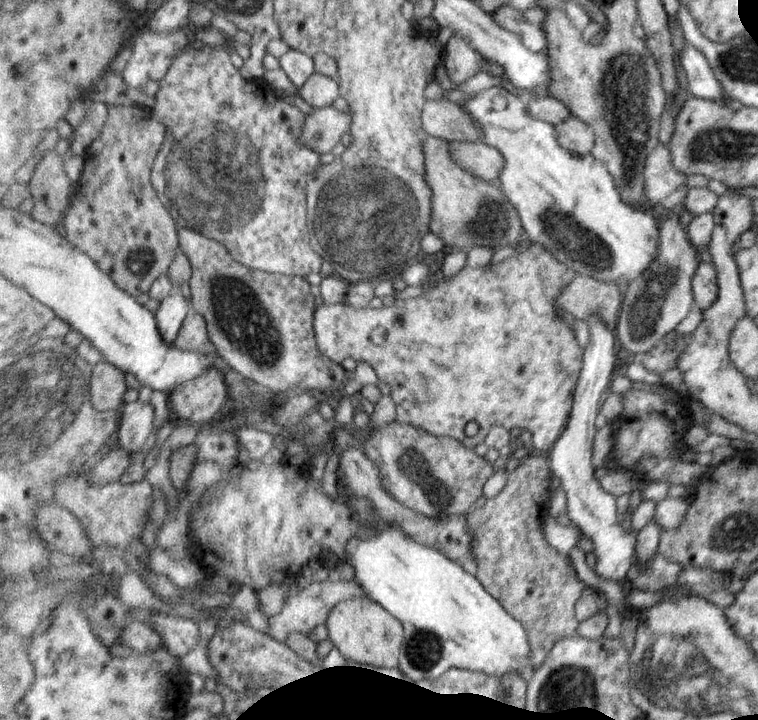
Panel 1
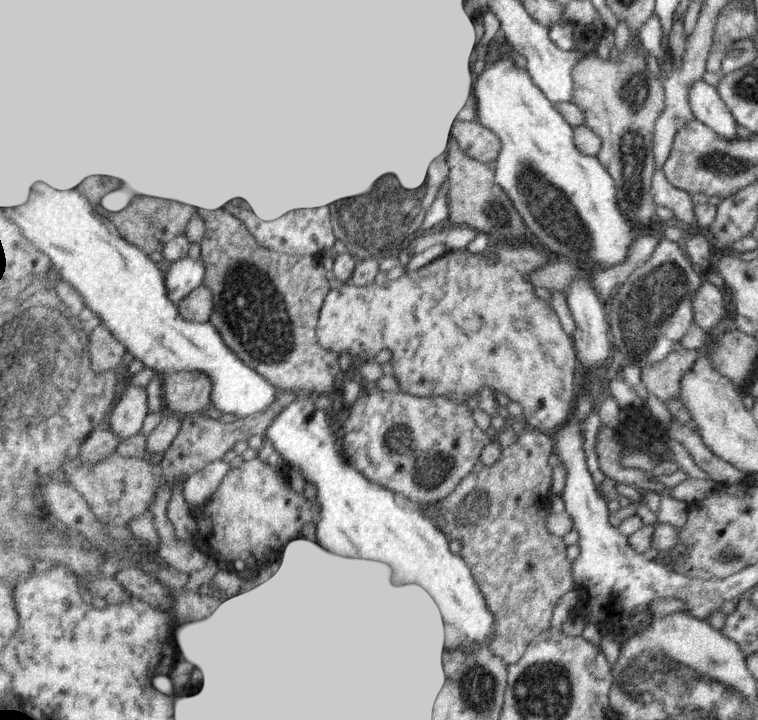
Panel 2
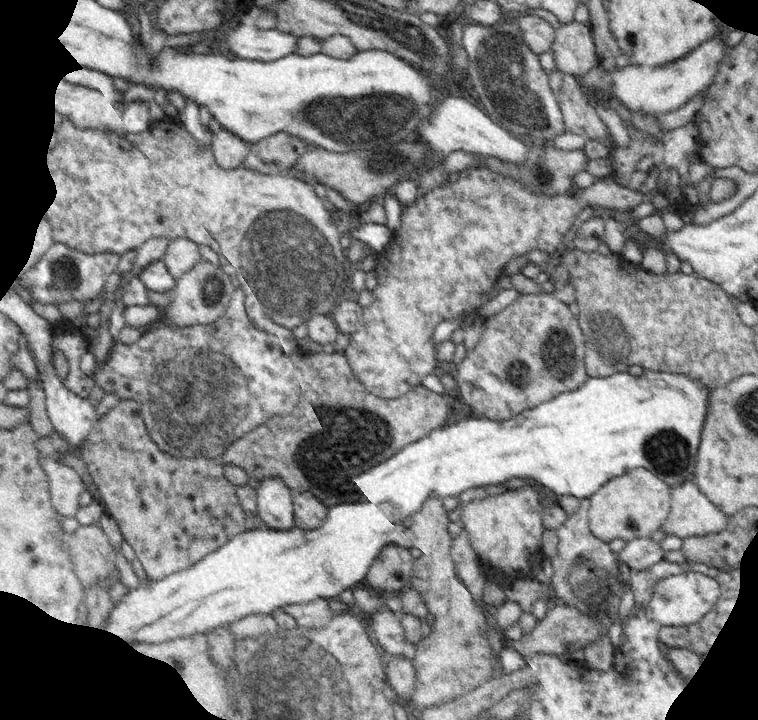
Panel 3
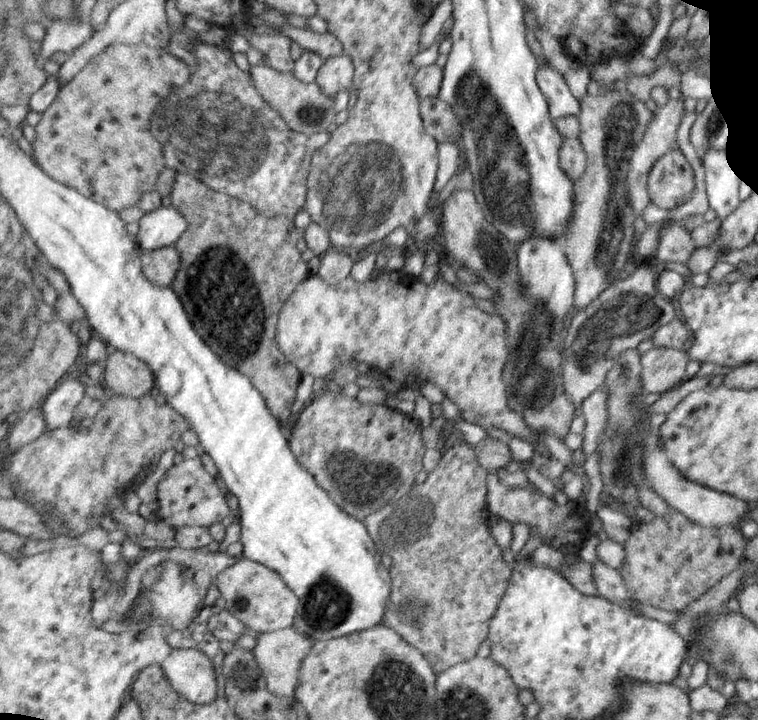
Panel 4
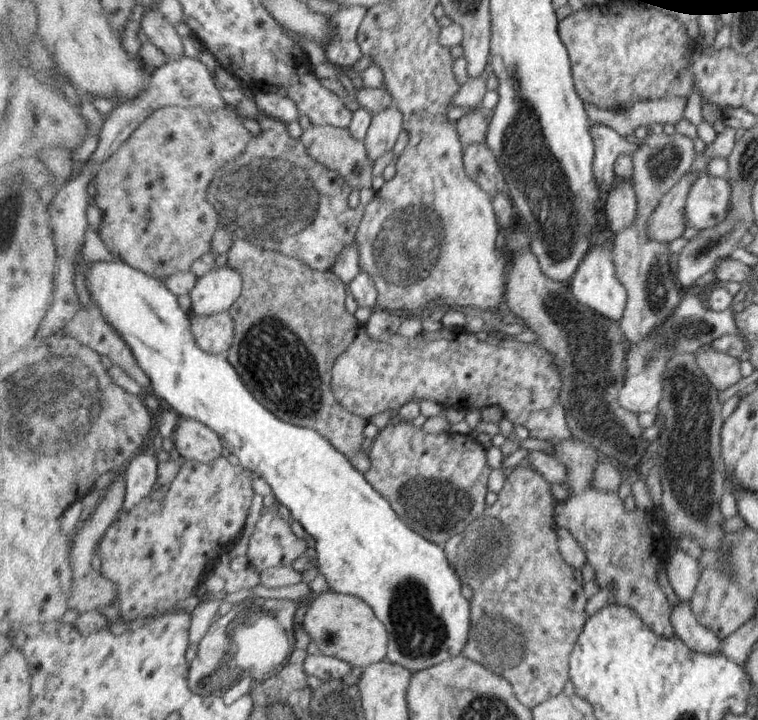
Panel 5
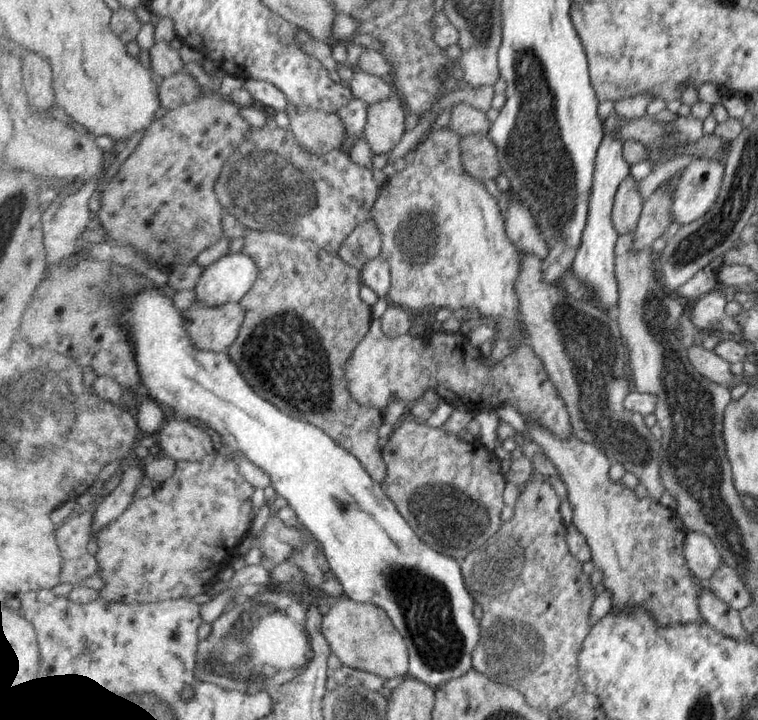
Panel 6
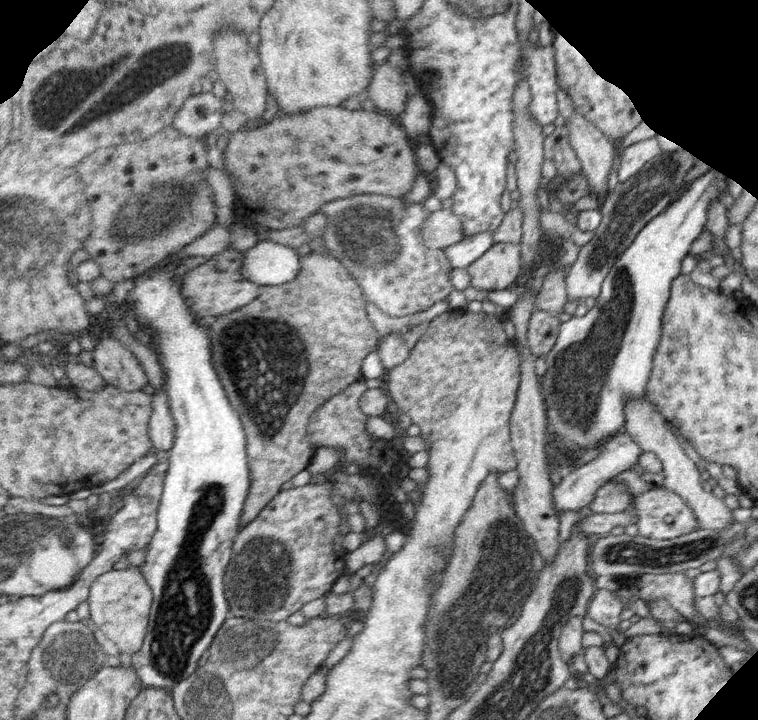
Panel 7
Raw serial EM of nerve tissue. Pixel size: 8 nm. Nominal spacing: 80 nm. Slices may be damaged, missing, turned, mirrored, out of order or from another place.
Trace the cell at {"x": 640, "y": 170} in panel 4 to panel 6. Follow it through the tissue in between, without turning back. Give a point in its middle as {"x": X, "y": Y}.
{"x": 656, "y": 217}

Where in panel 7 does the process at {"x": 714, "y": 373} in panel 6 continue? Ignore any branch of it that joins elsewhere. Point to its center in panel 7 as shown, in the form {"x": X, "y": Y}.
{"x": 569, "y": 645}

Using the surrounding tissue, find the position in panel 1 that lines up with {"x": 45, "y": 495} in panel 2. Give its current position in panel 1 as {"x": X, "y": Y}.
{"x": 51, "y": 535}

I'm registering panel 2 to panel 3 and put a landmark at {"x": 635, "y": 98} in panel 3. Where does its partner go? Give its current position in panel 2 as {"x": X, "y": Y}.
{"x": 714, "y": 426}

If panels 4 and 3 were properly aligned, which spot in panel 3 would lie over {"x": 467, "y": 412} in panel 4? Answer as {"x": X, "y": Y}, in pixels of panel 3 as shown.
{"x": 538, "y": 242}

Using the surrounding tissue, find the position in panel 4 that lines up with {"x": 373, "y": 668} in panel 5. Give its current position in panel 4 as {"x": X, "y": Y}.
{"x": 284, "y": 633}

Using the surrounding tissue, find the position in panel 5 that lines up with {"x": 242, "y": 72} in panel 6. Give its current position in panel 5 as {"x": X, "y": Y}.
{"x": 260, "y": 88}

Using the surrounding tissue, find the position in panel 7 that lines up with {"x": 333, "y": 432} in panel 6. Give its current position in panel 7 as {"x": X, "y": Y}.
{"x": 256, "y": 447}

